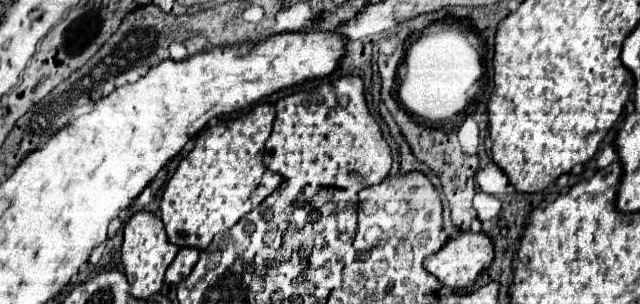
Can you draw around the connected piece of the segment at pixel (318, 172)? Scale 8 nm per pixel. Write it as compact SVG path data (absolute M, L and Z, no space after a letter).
M340 76L334 82L334 96L334 106L326 106L326 100L320 102L318 96L314 100L310 92L296 92L276 102L276 120L264 148L264 164L280 172L282 182L290 180L292 186L332 184L358 192L388 176L392 152L378 122L368 110L364 80L360 76Z

